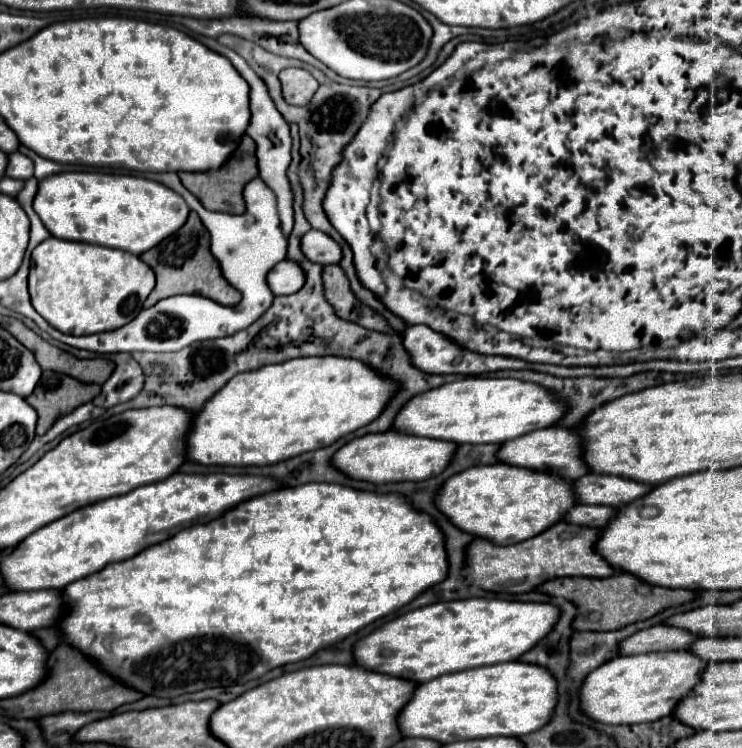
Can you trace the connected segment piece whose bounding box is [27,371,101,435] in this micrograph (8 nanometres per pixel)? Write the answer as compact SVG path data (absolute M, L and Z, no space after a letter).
M43 371L43 377L35 391L27 397L27 403L39 415L37 435L43 435L59 417L71 413L83 403L89 403L99 395L101 385L87 385L69 375L59 375L55 371Z

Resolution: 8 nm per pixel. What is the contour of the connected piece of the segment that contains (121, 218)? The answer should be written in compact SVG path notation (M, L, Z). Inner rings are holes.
M109 173L51 175L39 183L33 207L53 237L123 249L133 255L141 255L145 249L159 245L175 233L189 215L183 197L163 183Z

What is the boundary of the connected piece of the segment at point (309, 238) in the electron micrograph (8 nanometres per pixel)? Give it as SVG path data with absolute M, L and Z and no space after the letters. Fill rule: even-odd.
M311 229L309 233L303 235L301 249L307 255L307 259L317 261L321 265L339 263L343 257L339 243L333 237L327 237L327 233L319 233L315 229Z

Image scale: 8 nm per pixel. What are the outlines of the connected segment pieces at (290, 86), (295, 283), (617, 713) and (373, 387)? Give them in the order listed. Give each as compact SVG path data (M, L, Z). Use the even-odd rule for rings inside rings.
M283 69L279 79L283 83L283 97L291 105L307 105L319 89L317 79L305 69Z
M283 259L279 261L279 265L275 265L275 269L271 269L267 279L275 295L291 295L299 291L301 285L305 283L305 273L301 265L297 265L297 261Z
M687 649L621 655L607 661L607 665L601 665L587 677L581 687L581 707L591 719L609 725L657 721L673 713L677 703L701 681L701 675L707 667L707 659Z
M299 357L279 365L265 365L257 371L237 375L229 381L215 399L197 413L191 433L187 435L187 459L201 465L273 465L295 455L327 447L337 439L375 421L387 403L399 393L401 385L393 377L375 373L363 361L349 357Z

